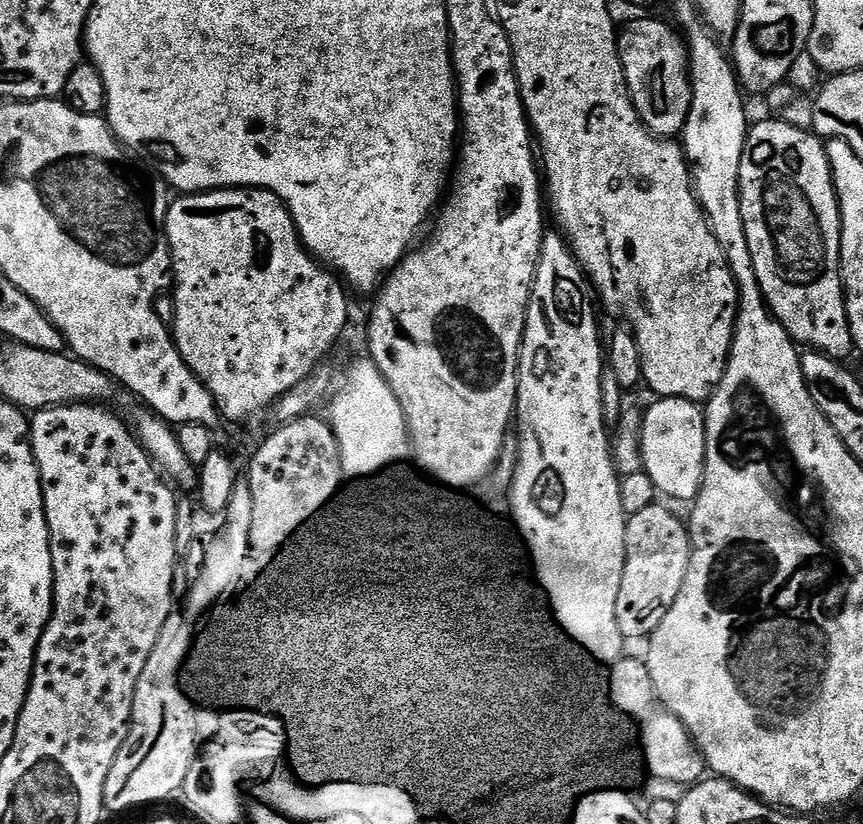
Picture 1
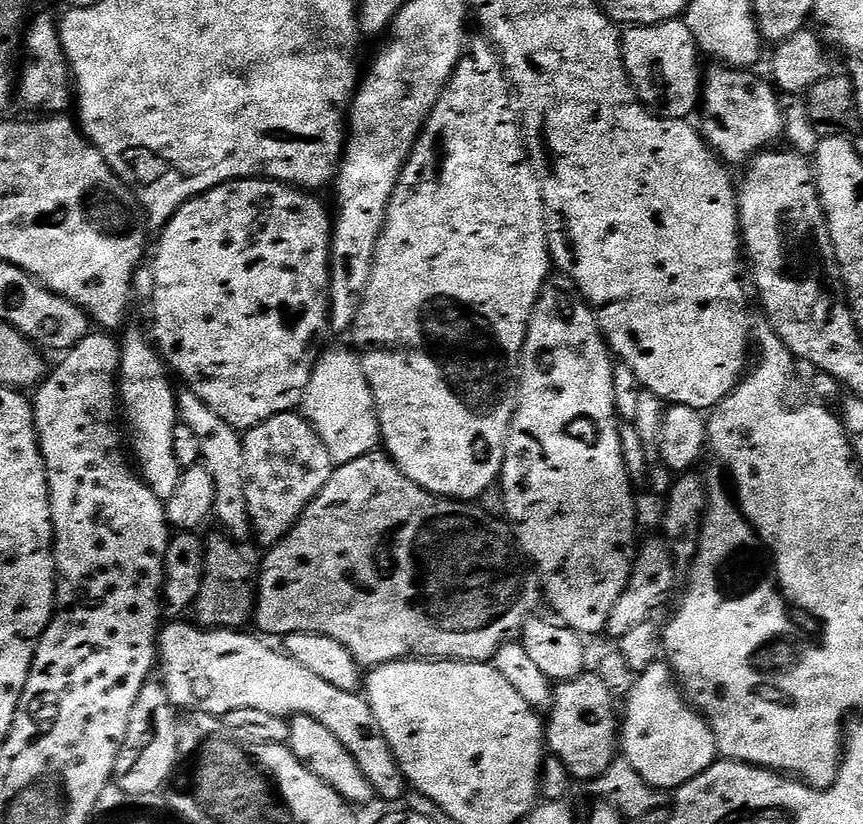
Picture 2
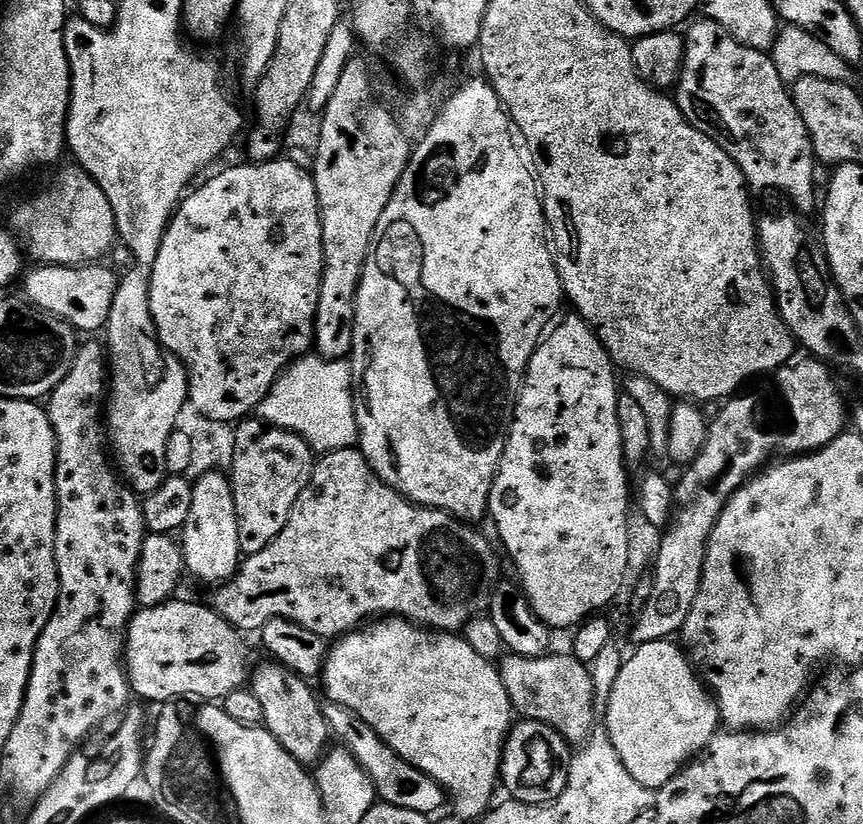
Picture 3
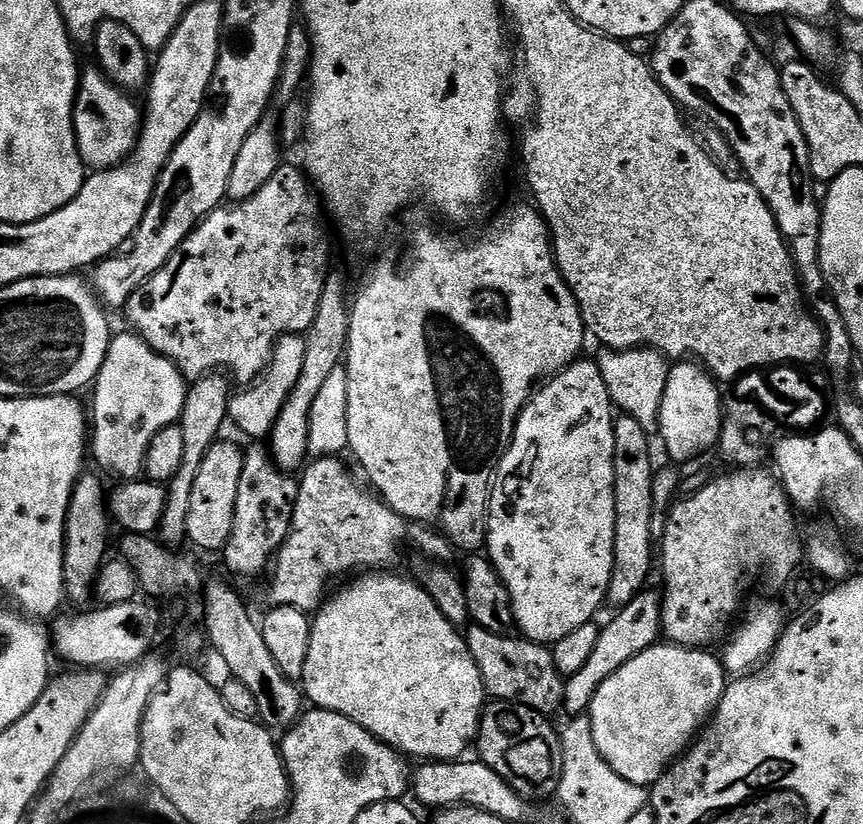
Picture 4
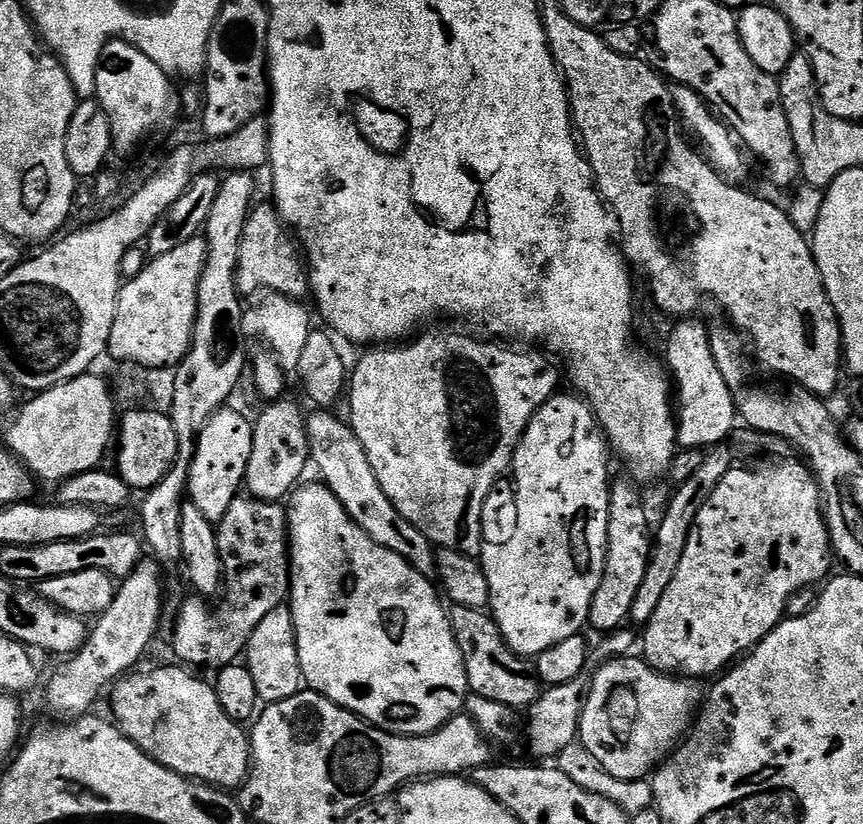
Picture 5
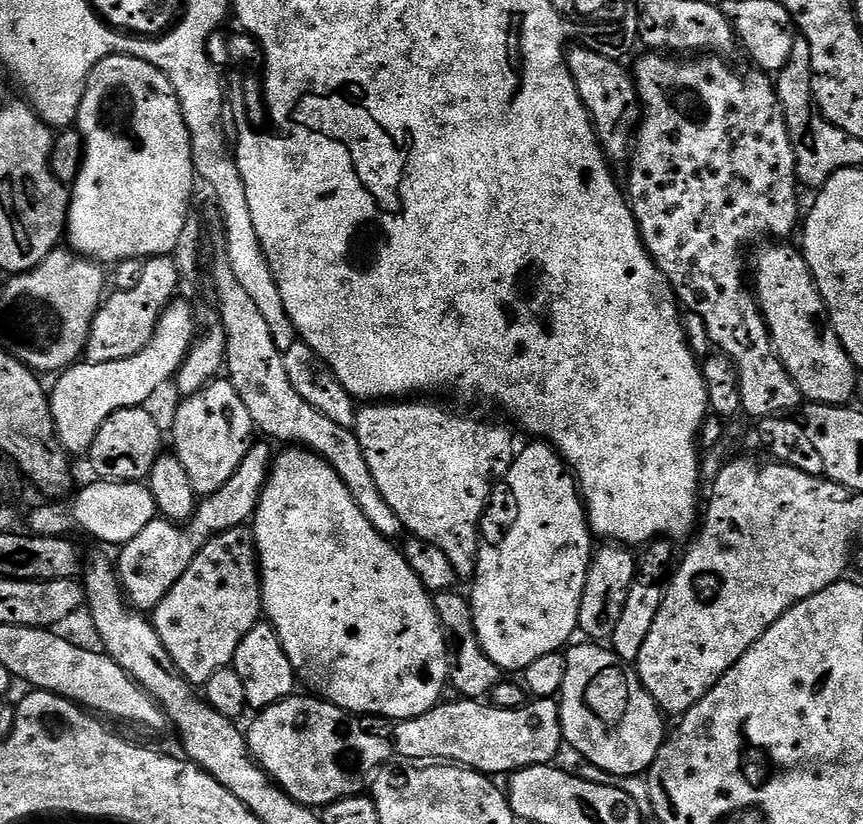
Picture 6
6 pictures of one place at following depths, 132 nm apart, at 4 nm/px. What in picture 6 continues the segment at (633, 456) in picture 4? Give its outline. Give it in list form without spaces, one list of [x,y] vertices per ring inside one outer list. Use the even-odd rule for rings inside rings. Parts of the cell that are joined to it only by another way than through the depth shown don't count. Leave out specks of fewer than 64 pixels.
[[[608,542],[605,548],[597,547],[592,557],[592,565],[586,576],[586,590],[582,590],[582,602],[578,622],[579,631],[585,632],[592,642],[611,641],[614,629],[622,619],[626,598],[630,598],[630,586],[634,586],[638,571],[638,556],[631,547],[619,542]]]

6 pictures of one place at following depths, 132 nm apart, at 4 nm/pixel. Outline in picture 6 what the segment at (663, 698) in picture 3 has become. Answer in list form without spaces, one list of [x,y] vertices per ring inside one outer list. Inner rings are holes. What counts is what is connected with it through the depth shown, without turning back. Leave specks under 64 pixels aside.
[[[573,643],[566,652],[566,682],[562,682],[558,697],[564,744],[572,747],[578,755],[584,756],[580,758],[587,763],[598,766],[598,770],[606,770],[615,776],[638,776],[647,773],[666,739],[665,713],[654,702],[629,661],[618,658],[618,654],[603,643],[583,643]]]

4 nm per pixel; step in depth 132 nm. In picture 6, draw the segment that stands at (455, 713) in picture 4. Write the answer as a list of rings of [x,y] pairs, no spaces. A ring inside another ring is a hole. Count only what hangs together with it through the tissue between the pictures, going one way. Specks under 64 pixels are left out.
[[[288,446],[284,453],[277,455],[272,462],[272,473],[268,476],[266,486],[260,495],[260,504],[256,508],[254,517],[254,531],[256,534],[256,555],[260,565],[260,587],[264,590],[263,615],[267,623],[276,628],[278,638],[286,650],[286,654],[292,663],[292,669],[301,681],[309,684],[311,691],[317,697],[323,698],[329,704],[336,704],[344,711],[353,714],[365,712],[368,716],[385,716],[391,722],[401,720],[413,720],[422,714],[426,714],[445,699],[444,687],[450,684],[450,645],[448,637],[440,624],[436,613],[436,601],[433,593],[424,587],[418,574],[408,564],[399,547],[396,548],[391,539],[382,535],[362,514],[358,502],[350,494],[346,482],[324,458],[317,452],[309,452],[303,446]]]

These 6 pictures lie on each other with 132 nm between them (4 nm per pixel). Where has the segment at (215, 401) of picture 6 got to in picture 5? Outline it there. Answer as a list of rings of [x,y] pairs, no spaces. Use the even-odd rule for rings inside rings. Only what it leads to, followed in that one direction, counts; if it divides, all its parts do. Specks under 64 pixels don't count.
[[[225,406],[208,419],[206,426],[202,426],[200,437],[196,439],[186,496],[210,521],[220,521],[241,495],[250,450],[256,441],[252,436],[252,425],[251,419],[247,420],[242,413],[235,412],[232,406]]]

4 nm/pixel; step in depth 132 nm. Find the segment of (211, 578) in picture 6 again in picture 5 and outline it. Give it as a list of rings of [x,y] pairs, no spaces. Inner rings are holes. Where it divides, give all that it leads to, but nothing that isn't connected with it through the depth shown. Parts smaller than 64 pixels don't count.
[[[236,499],[216,524],[216,537],[224,571],[221,604],[216,612],[211,612],[207,599],[195,598],[186,601],[176,616],[172,648],[180,659],[177,661],[188,666],[223,666],[239,661],[247,649],[250,634],[254,634],[254,626],[258,626],[270,610],[281,607],[290,596],[288,514],[283,503]]]

